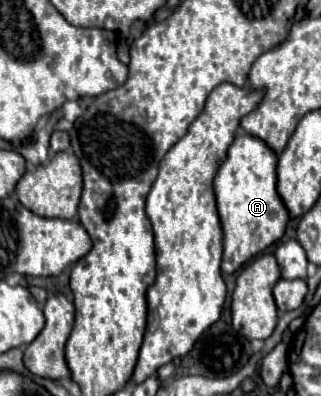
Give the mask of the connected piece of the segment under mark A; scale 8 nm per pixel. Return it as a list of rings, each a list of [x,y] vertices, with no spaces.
[[[239,135],[219,167],[213,189],[223,225],[223,273],[235,273],[245,261],[265,251],[285,233],[289,211],[277,193],[277,153],[259,137]]]

